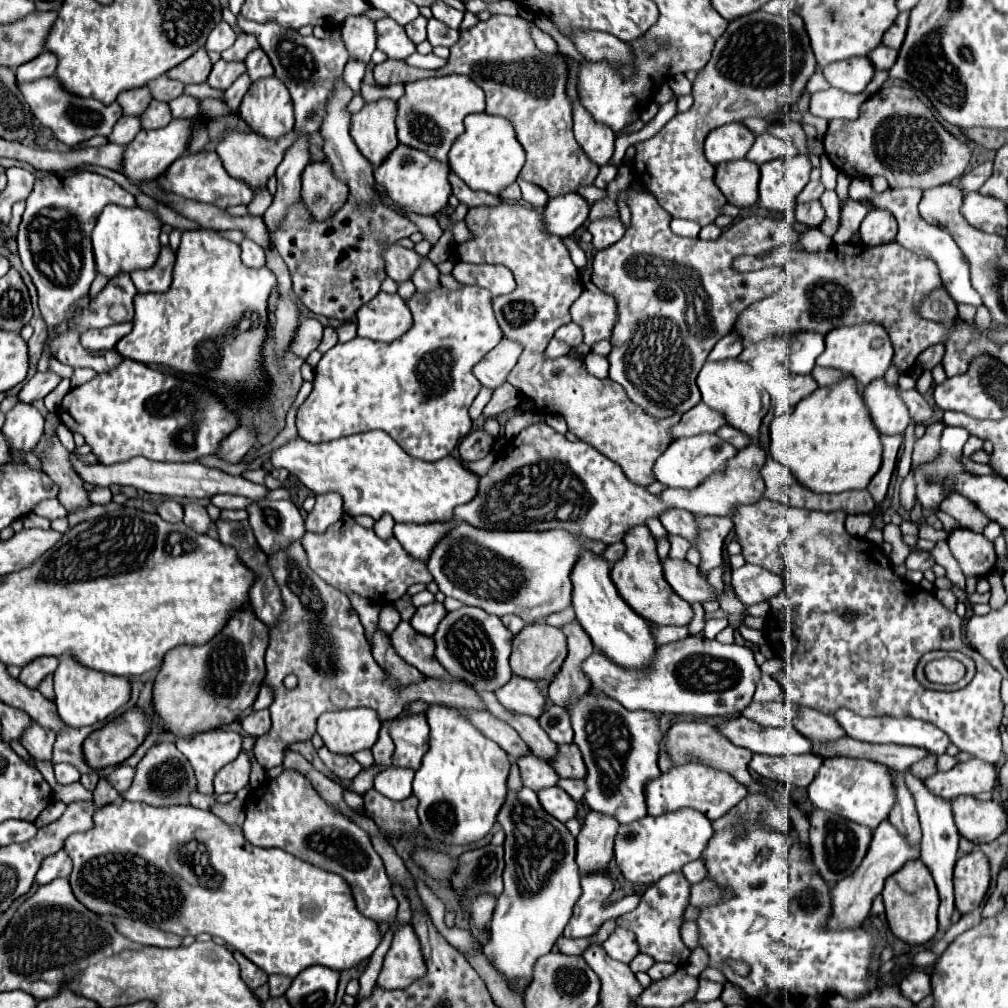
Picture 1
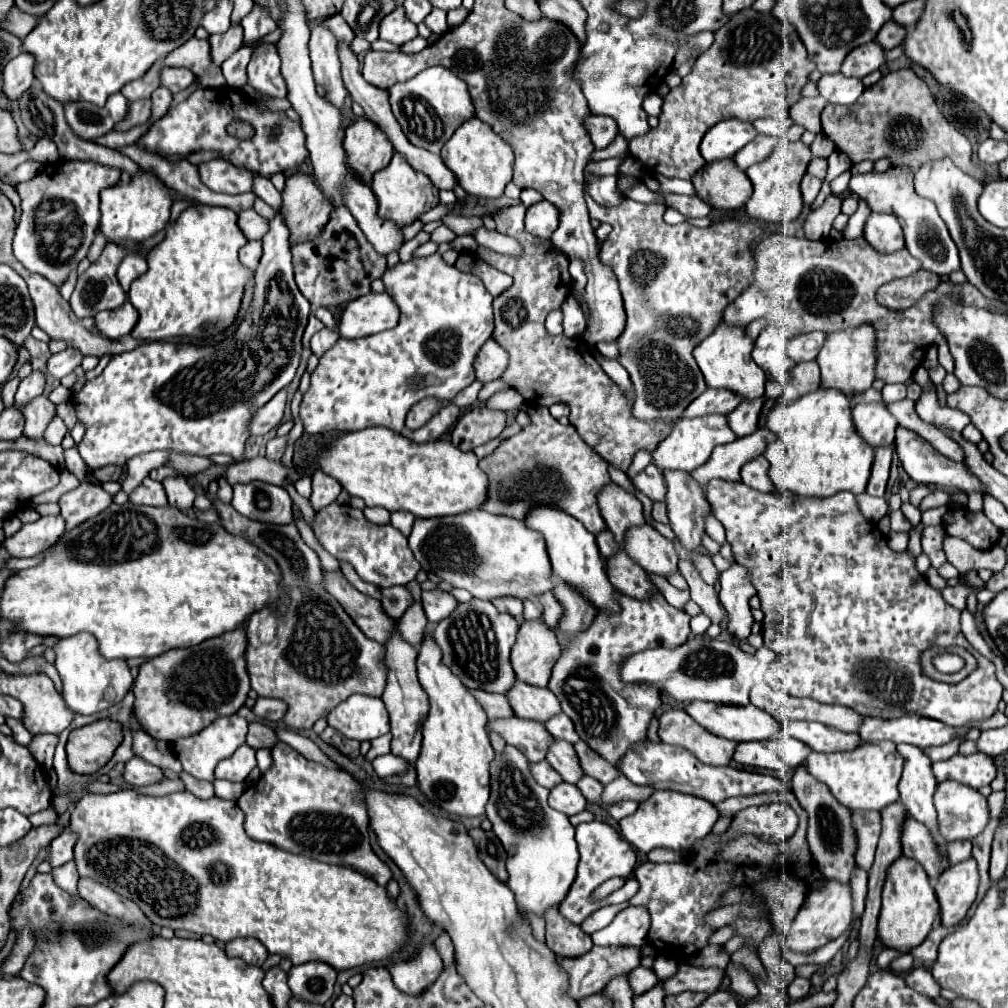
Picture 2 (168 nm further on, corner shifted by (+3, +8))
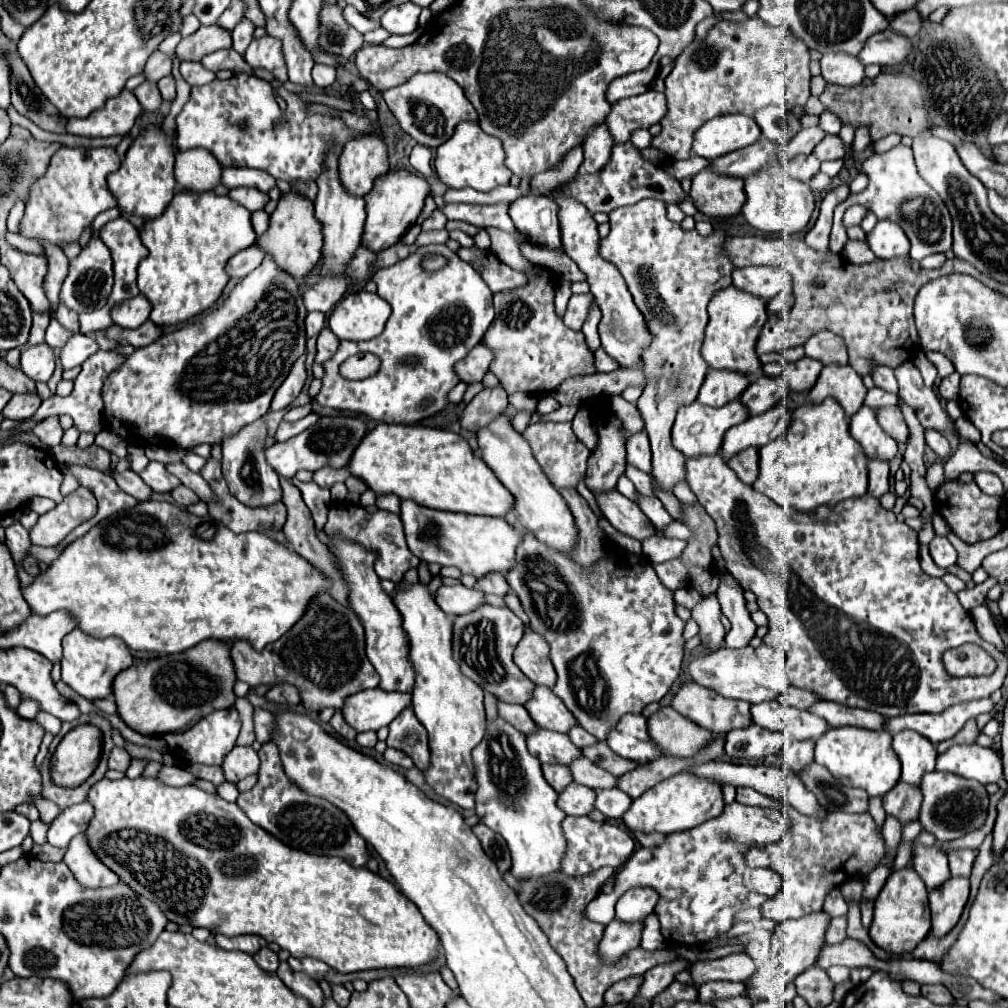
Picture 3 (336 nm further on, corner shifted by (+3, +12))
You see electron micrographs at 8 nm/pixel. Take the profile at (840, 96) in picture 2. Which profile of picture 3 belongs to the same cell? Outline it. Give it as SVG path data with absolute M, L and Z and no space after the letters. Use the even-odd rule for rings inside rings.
M831 52L821 58L821 74L827 82L851 86L865 78L865 66L857 56L847 52Z

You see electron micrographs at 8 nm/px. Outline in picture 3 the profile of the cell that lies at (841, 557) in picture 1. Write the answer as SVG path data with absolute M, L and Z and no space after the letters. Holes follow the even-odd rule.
M719 454L713 456L693 456L687 458L685 462L685 480L689 484L689 488L693 490L693 494L697 496L699 504L707 510L707 514L715 521L718 531L717 545L720 549L722 557L727 562L727 570L739 580L743 590L751 590L757 596L757 604L759 610L767 616L769 620L769 632L765 634L765 644L771 646L773 650L783 650L787 656L787 666L789 666L789 678L791 684L803 690L811 690L815 694L819 694L823 700L833 700L839 704L847 704L851 708L865 708L865 710L873 710L879 712L887 718L891 716L901 716L901 714L915 714L915 712L943 712L943 708L951 706L951 704L959 704L959 702L967 702L967 700L979 700L979 698L989 698L991 692L999 690L1005 676L1007 676L1007 658L1003 652L999 652L993 644L985 642L975 624L973 618L967 610L963 610L963 606L957 600L957 594L951 592L945 582L941 578L933 578L927 576L921 566L919 566L919 542L917 542L917 532L911 530L905 522L899 522L895 518L893 512L881 508L879 500L865 494L861 498L851 498L845 502L839 502L835 508L827 508L827 506L819 506L813 512L797 512L793 508L785 510L781 506L777 506L773 500L769 500L767 496L763 496L761 492L755 492L751 486L743 484L735 472L723 462L723 458ZM965 642L973 642L979 644L981 648L985 648L997 662L997 670L995 674L981 678L978 676L967 676L967 678L953 678L947 674L947 670L943 668L941 656L947 648L953 646L961 646Z

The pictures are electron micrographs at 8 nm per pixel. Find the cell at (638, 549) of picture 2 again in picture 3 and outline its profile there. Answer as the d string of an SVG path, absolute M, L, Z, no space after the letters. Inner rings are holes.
M617 490L597 492L595 502L597 502L601 514L619 532L623 532L631 538L637 538L637 540L645 540L655 534L653 524L647 520L647 516L641 512L641 508L633 500L623 496L621 492L617 492Z

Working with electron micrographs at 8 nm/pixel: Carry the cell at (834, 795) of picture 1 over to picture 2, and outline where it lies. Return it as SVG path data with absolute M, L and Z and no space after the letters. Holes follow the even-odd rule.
M893 742L863 744L863 748L855 748L855 752L811 752L811 756L807 758L807 772L821 784L825 784L845 808L883 810L885 806L899 800L897 784L903 772L903 758L899 756Z

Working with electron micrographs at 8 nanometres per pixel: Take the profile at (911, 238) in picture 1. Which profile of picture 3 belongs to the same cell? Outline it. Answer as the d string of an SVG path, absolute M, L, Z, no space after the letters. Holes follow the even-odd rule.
M895 146L889 152L883 154L873 154L869 160L863 164L863 172L869 176L869 186L859 192L851 194L845 202L841 202L834 209L833 223L831 229L831 240L829 248L833 254L841 254L844 245L848 240L846 229L843 226L843 212L851 204L867 204L867 208L879 218L879 220L891 220L899 224L909 242L911 242L911 258L921 260L929 254L935 252L947 252L951 248L951 214L941 200L941 196L919 176L913 160L913 152L909 146Z

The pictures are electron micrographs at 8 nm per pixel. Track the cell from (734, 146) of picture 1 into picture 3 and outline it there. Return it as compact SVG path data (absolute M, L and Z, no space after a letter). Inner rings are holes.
M727 114L705 122L693 140L693 152L707 160L755 144L761 138L757 122L745 114Z

